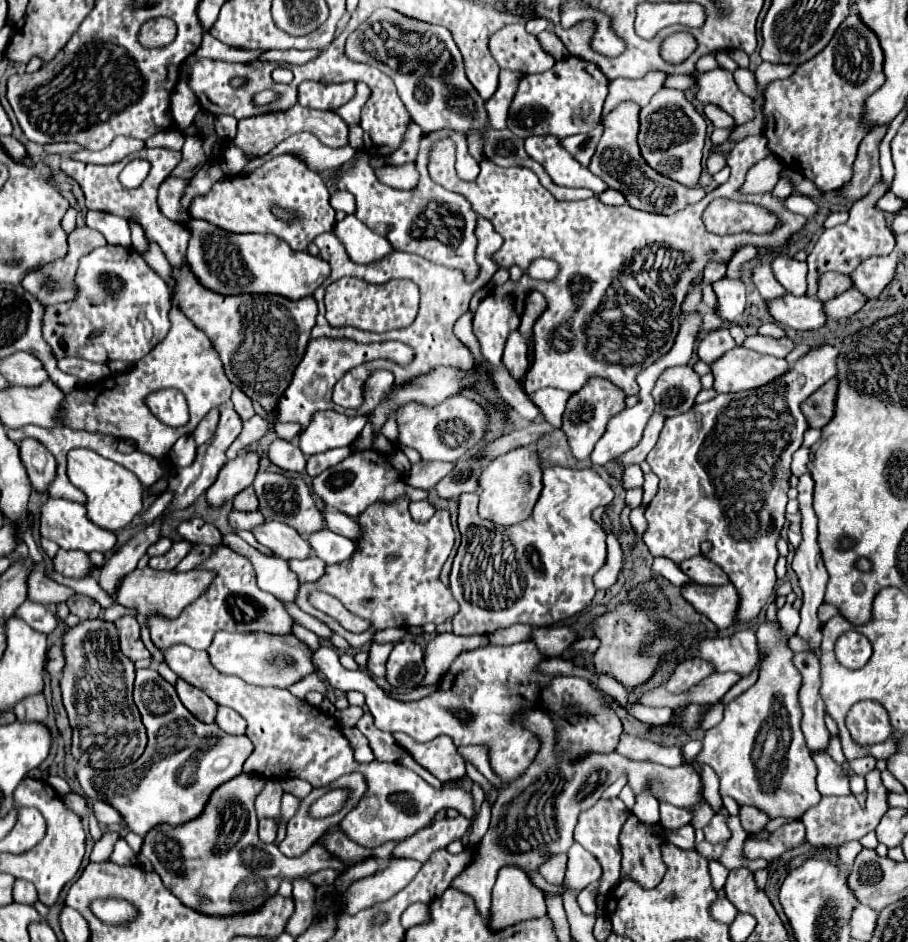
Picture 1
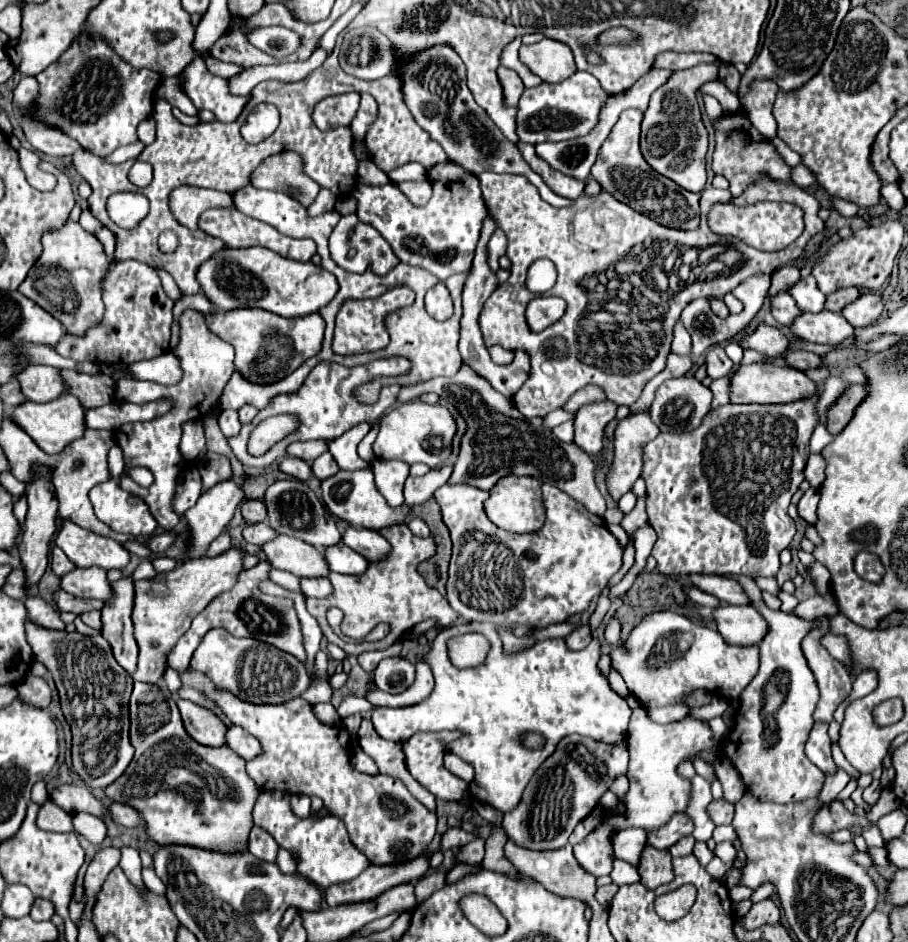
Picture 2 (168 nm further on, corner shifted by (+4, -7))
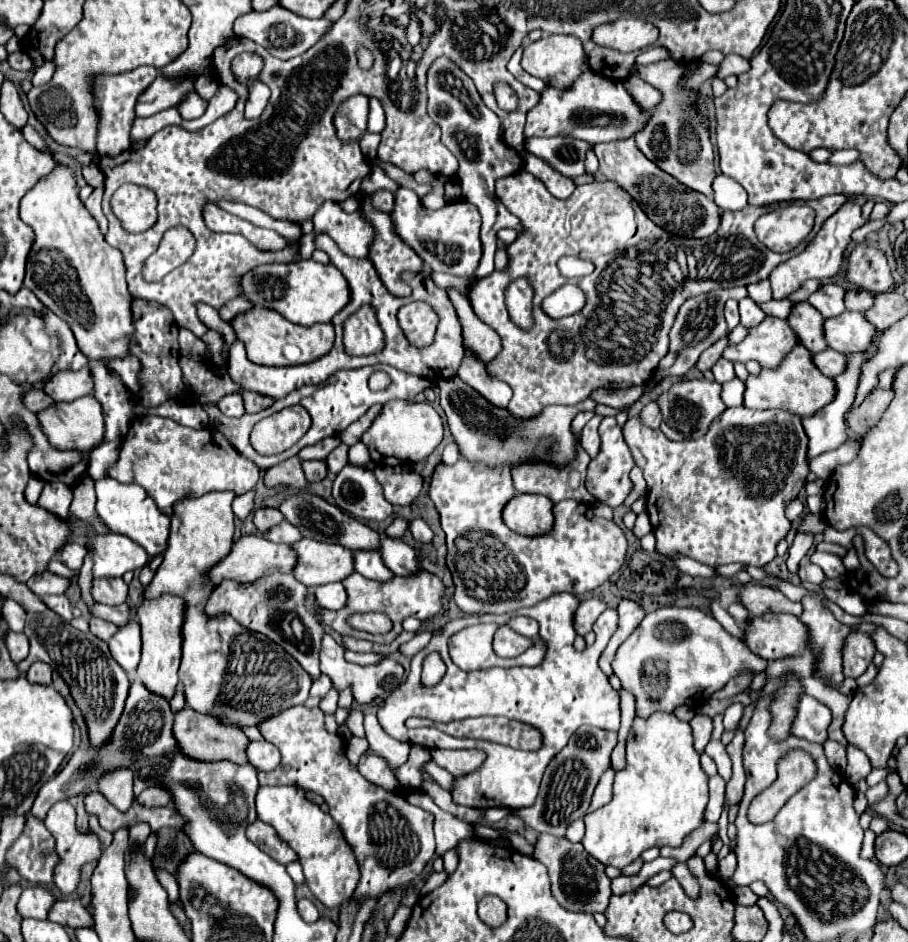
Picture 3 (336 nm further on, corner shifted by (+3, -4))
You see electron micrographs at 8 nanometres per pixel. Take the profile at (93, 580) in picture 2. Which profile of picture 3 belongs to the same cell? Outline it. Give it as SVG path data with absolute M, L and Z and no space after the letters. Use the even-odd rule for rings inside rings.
M95 579L93 581L93 597L97 603L119 605L127 601L127 585L123 579Z

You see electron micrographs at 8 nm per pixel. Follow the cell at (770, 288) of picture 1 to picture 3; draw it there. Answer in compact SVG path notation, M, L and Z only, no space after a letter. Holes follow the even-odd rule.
M799 303L793 307L789 315L789 323L793 331L799 335L801 343L811 351L819 353L827 347L827 341L823 341L823 321L825 317L811 307L811 303Z

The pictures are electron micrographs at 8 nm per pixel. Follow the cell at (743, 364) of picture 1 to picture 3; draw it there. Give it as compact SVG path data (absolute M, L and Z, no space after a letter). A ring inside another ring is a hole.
M801 343L793 347L793 351L783 359L777 369L763 369L757 377L749 375L745 383L745 407L749 409L783 409L799 415L801 419L815 415L815 411L823 409L835 397L835 381L817 371L811 361L811 351L807 351Z

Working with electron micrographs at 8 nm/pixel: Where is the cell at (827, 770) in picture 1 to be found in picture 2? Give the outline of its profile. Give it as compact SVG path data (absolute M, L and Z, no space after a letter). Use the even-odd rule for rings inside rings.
M814 724L810 730L808 742L806 742L806 756L810 762L814 762L826 776L832 776L836 772L836 764L830 754L830 738L826 734L828 724Z

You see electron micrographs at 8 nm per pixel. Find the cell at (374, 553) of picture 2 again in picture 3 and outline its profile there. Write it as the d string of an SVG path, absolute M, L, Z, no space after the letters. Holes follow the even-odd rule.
M383 537L381 557L383 557L385 565L399 577L411 577L411 575L415 575L415 571L421 569L417 551L399 539Z

